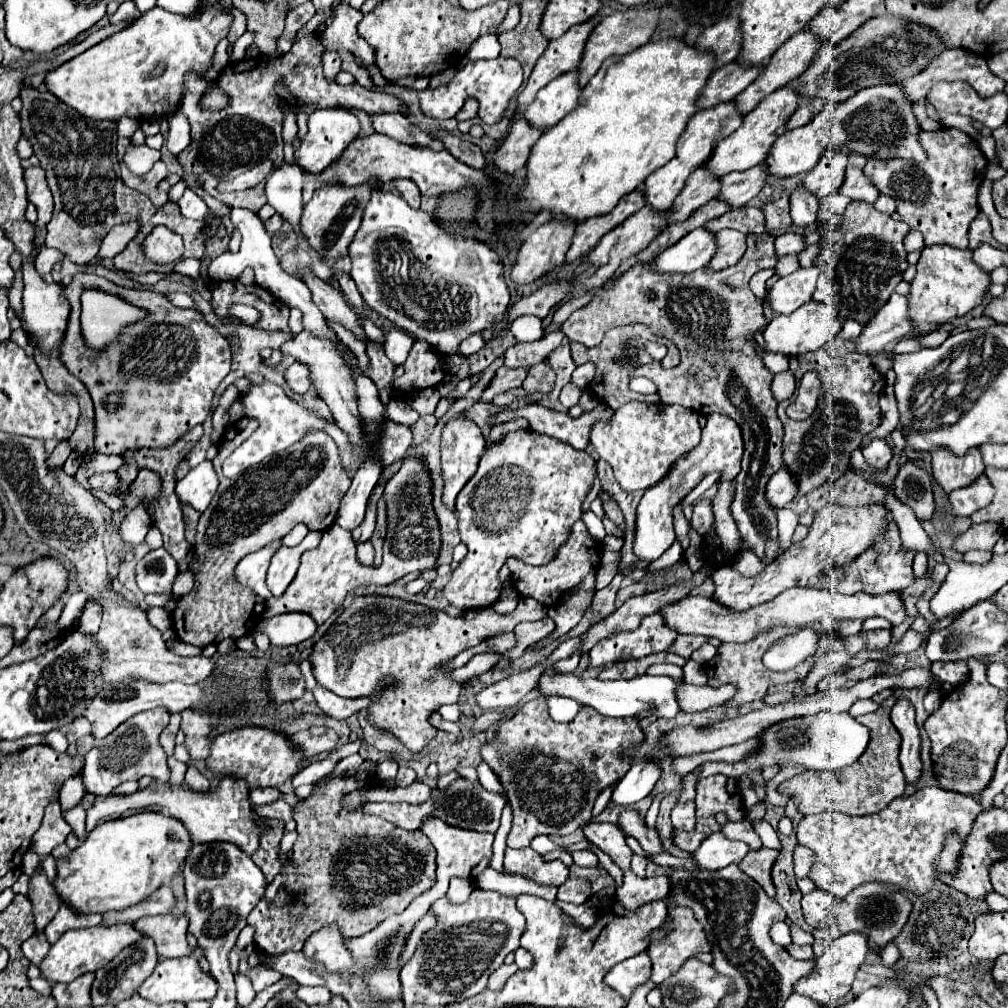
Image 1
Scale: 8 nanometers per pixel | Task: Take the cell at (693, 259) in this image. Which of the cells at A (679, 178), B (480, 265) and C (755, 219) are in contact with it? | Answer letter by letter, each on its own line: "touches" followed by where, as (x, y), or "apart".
A: apart
B: apart
C: touches (709, 230)

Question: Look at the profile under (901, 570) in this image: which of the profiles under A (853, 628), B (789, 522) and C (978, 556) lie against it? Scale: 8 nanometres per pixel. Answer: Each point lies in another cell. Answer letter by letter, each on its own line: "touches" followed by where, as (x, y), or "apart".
A: apart
B: apart
C: apart

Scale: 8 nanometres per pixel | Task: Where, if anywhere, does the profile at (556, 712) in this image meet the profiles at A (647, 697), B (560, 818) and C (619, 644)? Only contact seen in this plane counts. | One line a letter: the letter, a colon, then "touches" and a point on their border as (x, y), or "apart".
A: touches (566, 697)
B: touches (558, 721)
C: apart

